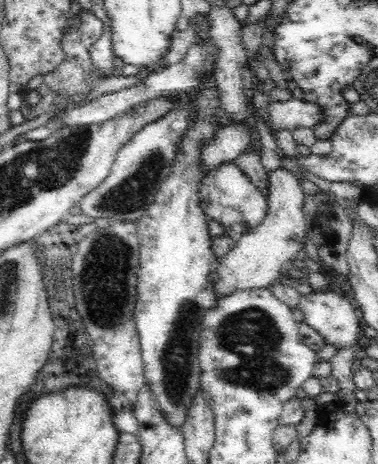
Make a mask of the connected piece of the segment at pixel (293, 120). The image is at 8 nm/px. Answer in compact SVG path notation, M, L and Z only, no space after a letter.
M302 100L275 101L268 106L268 123L274 131L310 129L322 122L324 111L320 106Z

